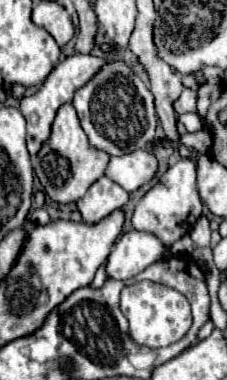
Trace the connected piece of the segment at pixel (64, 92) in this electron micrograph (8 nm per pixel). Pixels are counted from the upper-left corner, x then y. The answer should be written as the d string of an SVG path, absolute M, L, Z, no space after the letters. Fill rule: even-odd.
M74 53L74 55L68 55L64 61L58 63L58 67L54 67L54 71L46 77L44 85L30 97L24 97L20 101L20 111L28 123L28 151L30 155L36 155L40 145L48 139L50 135L50 127L52 127L52 121L54 121L54 115L56 111L60 109L60 105L64 103L70 103L72 95L76 89L80 89L82 85L86 85L98 71L102 65L106 65L110 59L104 59L104 57L96 57L96 55L84 55L84 53Z

